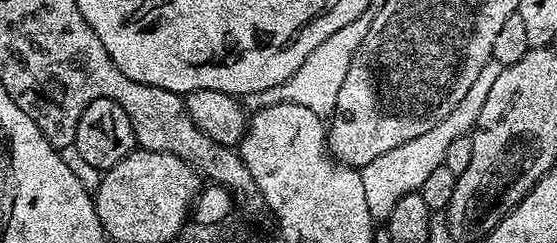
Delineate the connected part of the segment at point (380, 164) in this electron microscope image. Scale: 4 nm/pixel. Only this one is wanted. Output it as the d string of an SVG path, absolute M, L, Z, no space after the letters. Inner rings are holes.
M479 83L472 86L468 95L464 95L464 99L460 99L460 103L456 103L456 107L448 111L448 115L444 115L440 123L436 123L432 139L400 143L400 147L388 151L380 159L372 159L372 163L361 166L364 199L368 199L370 214L375 219L389 217L392 207L400 203L405 193L419 192L424 179L428 179L428 175L432 175L436 167L444 165L444 154L447 153L453 140L465 137L473 130L476 119L480 115L480 107L484 107L484 99L488 99L488 84Z

